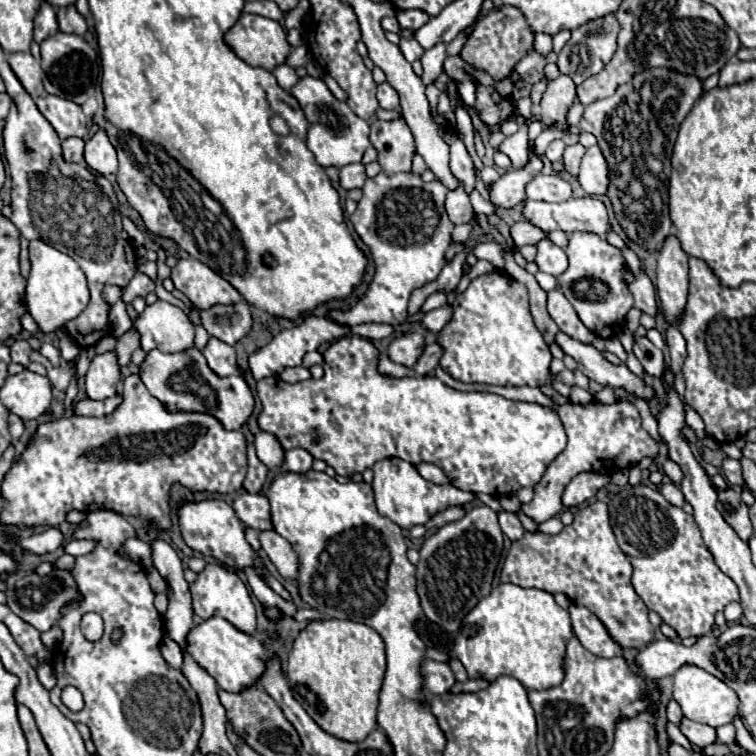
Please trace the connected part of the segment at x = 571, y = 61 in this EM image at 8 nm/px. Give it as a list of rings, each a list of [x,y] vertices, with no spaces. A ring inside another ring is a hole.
[[[607,15],[601,19],[593,19],[575,31],[571,31],[571,39],[565,43],[565,47],[559,53],[557,67],[563,75],[569,75],[577,85],[583,83],[587,77],[599,73],[605,63],[611,61],[615,49],[617,49],[617,33],[619,33],[619,23],[615,15]]]

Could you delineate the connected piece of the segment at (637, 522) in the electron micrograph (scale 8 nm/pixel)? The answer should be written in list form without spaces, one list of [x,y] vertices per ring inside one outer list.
[[[637,485],[619,491],[609,501],[609,517],[611,527],[617,537],[621,551],[629,557],[633,565],[633,587],[643,603],[659,613],[663,623],[671,625],[681,639],[685,637],[701,637],[713,629],[713,617],[717,611],[723,611],[727,603],[739,601],[739,589],[735,587],[733,579],[723,575],[715,561],[711,559],[711,551],[703,547],[703,537],[699,535],[699,527],[695,527],[693,515],[687,515],[683,509],[673,507],[657,489],[647,485]]]

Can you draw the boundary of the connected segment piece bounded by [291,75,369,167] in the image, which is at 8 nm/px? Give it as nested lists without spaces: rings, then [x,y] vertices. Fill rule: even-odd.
[[[303,77],[299,83],[291,89],[293,97],[299,101],[301,109],[305,111],[305,117],[309,121],[309,133],[307,133],[307,147],[315,155],[315,161],[321,167],[343,167],[349,163],[359,163],[365,149],[369,147],[369,123],[347,107],[347,103],[337,101],[323,79],[315,77]]]

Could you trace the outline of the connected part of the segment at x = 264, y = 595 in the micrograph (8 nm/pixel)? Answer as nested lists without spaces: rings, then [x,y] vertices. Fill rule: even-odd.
[[[247,569],[245,571],[245,575],[249,577],[249,581],[251,581],[251,589],[253,589],[253,595],[261,601],[261,603],[267,603],[267,605],[275,605],[275,607],[279,607],[279,609],[283,609],[283,613],[285,615],[289,615],[289,617],[293,617],[295,613],[297,613],[297,607],[293,605],[293,603],[289,603],[289,601],[285,601],[285,599],[281,599],[273,589],[269,589],[263,581],[261,581],[261,577],[257,577],[257,573],[255,571],[251,571],[251,569]]]

